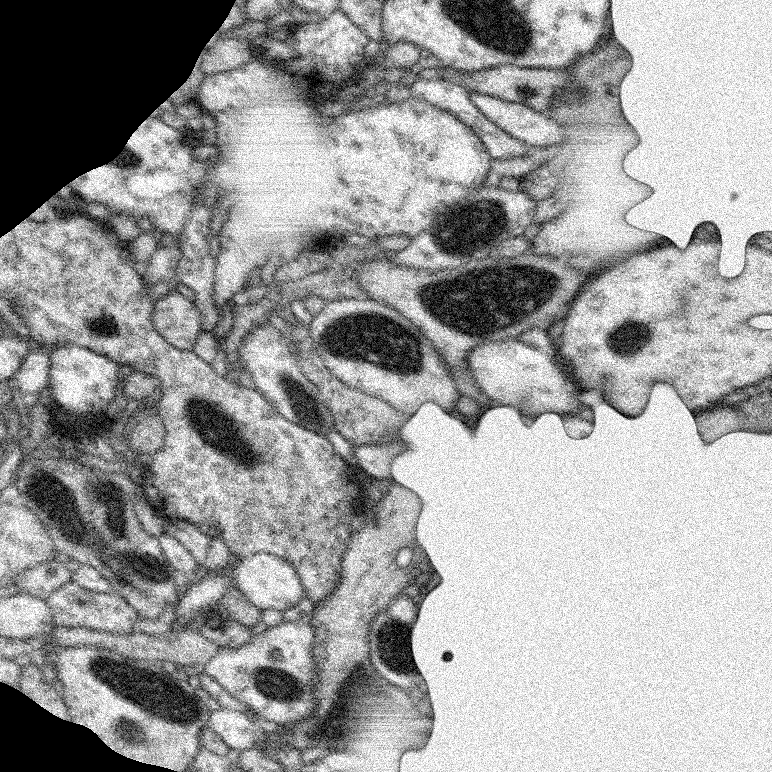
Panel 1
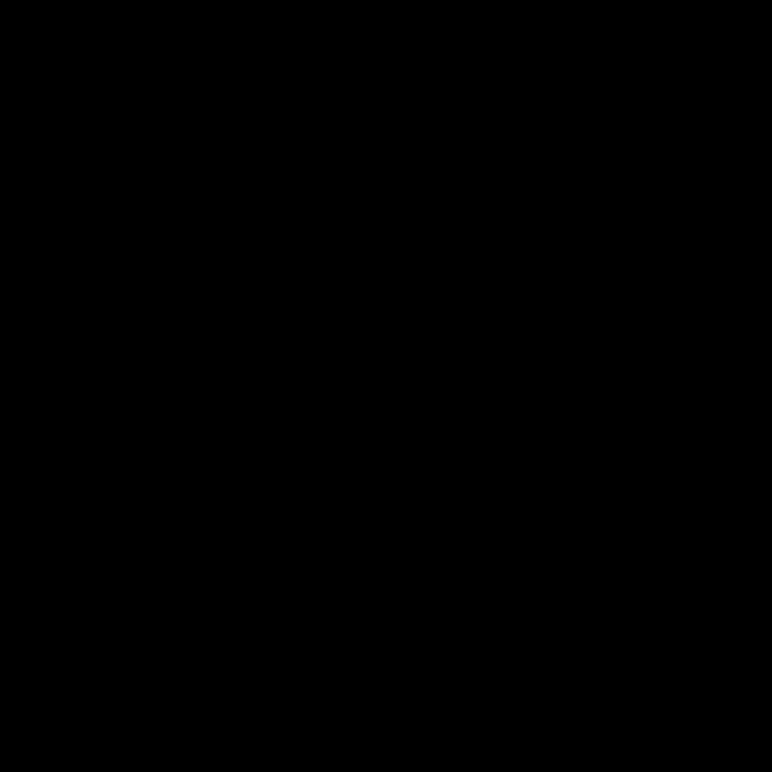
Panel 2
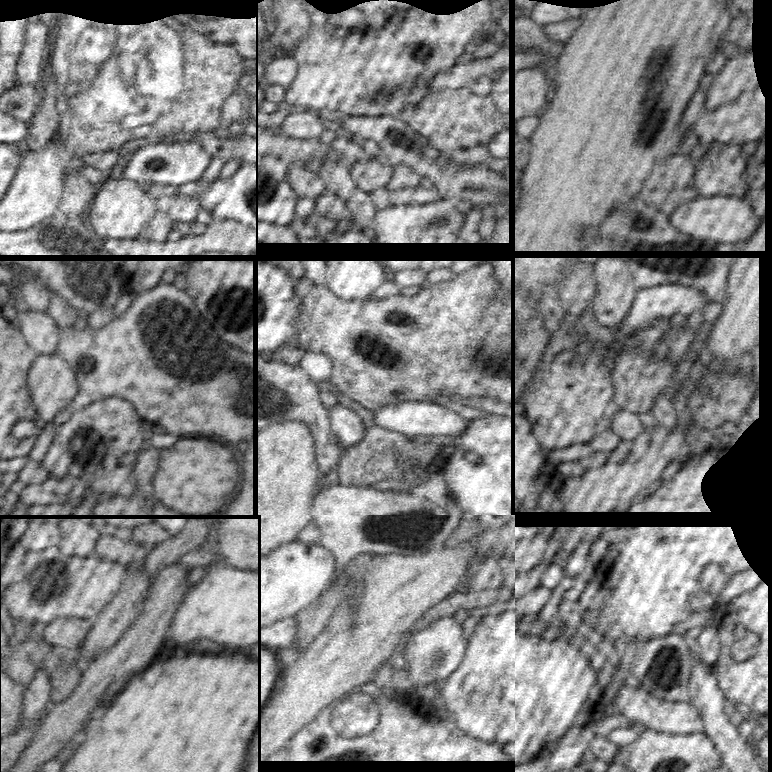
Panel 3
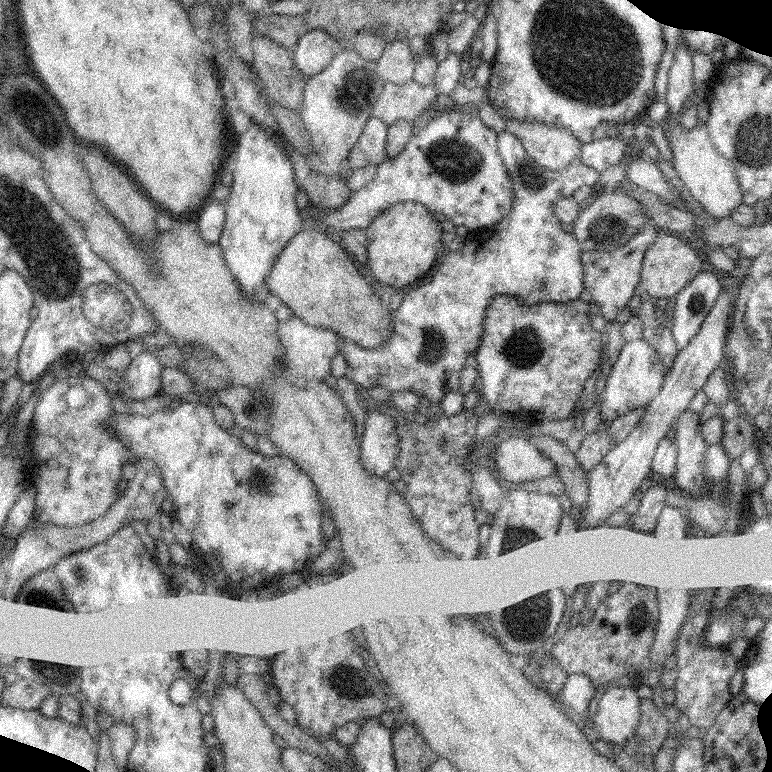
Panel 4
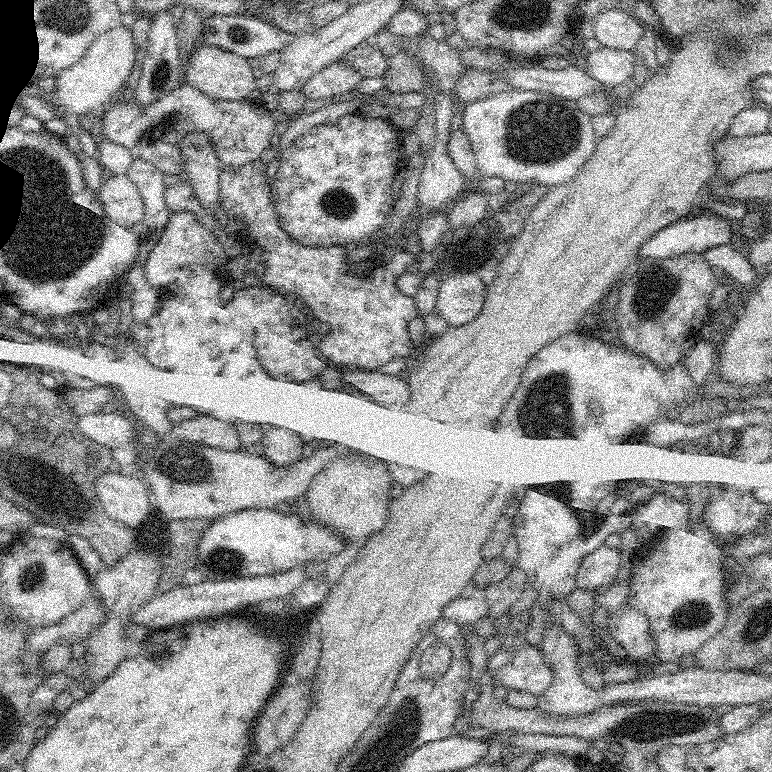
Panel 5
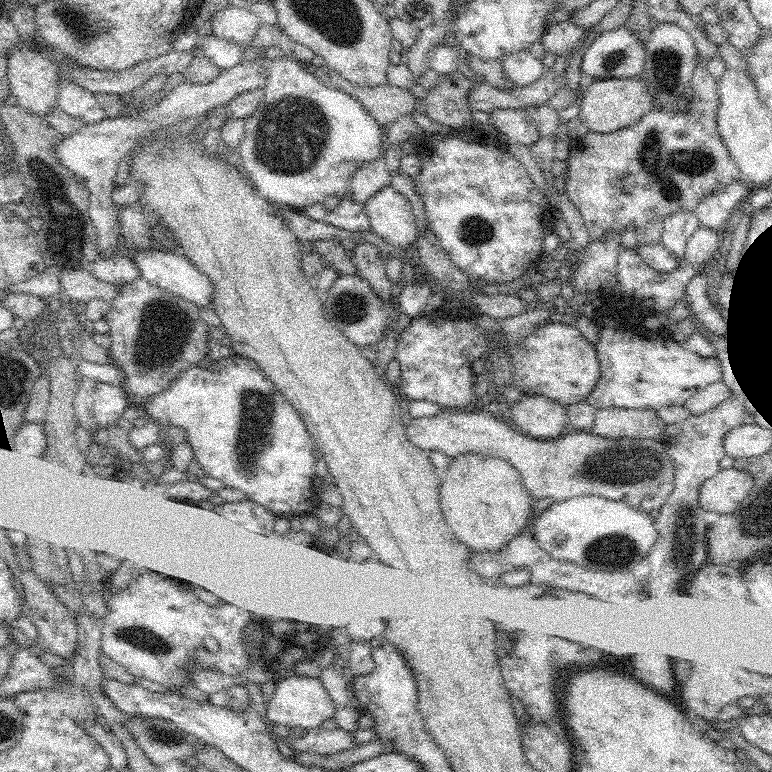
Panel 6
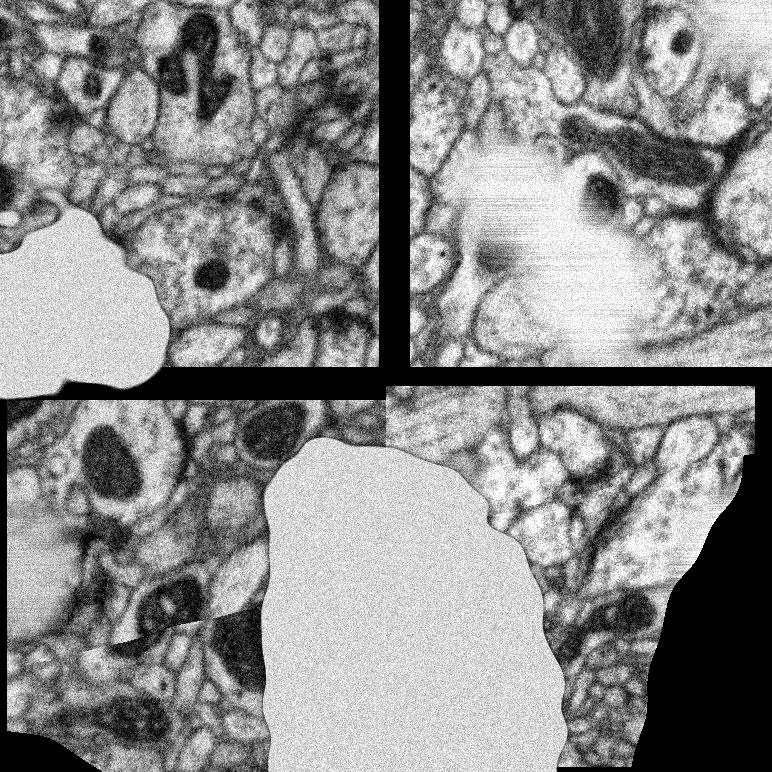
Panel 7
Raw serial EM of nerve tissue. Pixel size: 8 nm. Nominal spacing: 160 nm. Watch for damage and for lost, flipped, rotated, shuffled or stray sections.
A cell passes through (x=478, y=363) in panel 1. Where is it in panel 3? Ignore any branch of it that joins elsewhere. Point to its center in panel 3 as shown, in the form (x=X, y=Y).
(x=239, y=608)

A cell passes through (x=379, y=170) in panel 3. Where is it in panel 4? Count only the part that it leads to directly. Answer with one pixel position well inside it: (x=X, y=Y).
(x=574, y=478)

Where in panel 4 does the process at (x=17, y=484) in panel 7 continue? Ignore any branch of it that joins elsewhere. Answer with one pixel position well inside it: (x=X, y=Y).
(x=616, y=716)

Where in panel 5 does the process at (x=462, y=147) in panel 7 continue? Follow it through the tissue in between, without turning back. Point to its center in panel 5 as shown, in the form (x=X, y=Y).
(x=203, y=430)

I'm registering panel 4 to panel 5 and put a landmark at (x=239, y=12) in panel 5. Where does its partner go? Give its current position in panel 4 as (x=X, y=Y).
(x=721, y=294)

